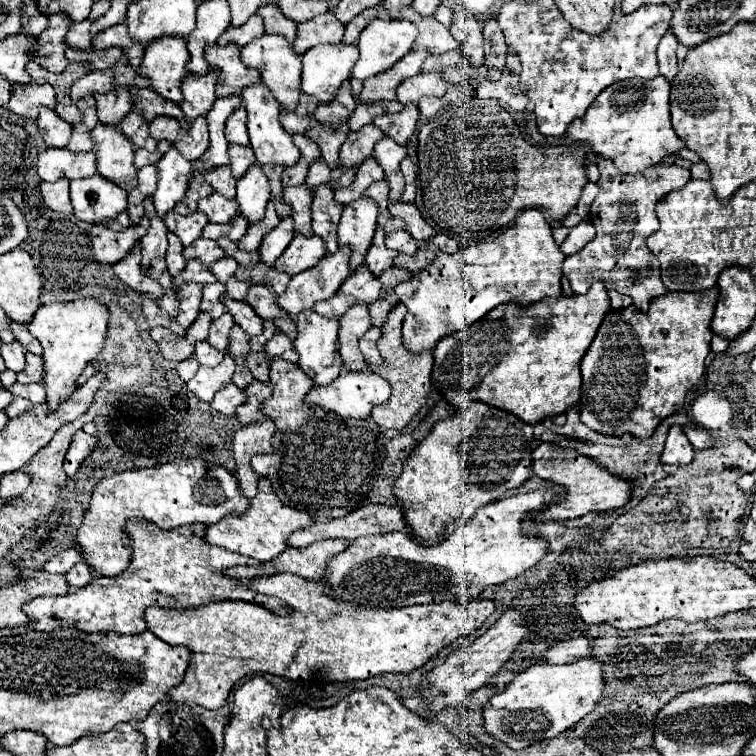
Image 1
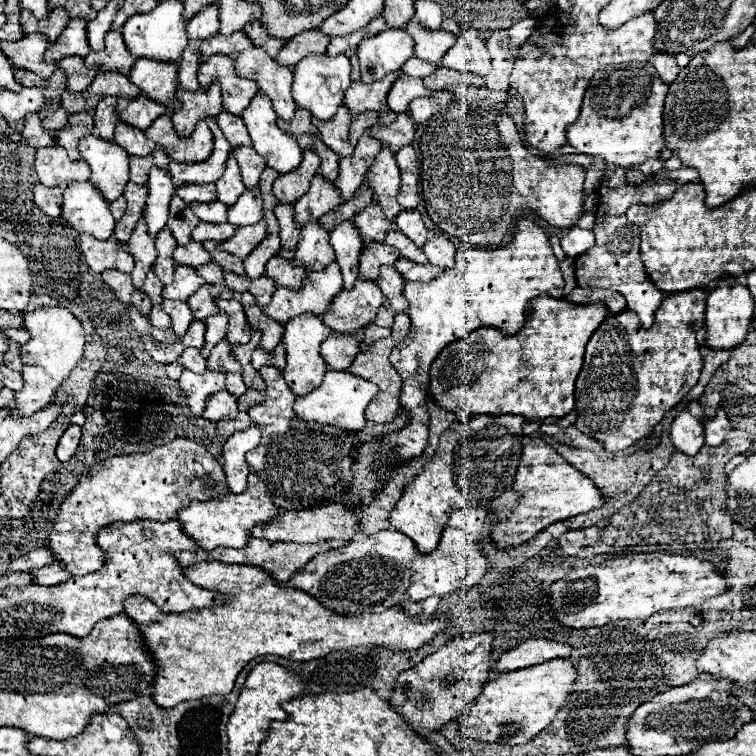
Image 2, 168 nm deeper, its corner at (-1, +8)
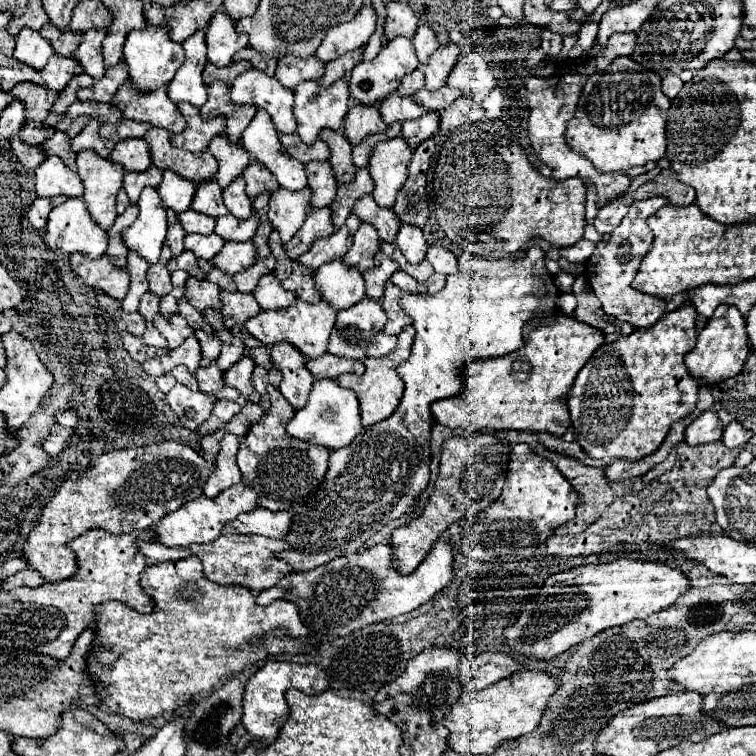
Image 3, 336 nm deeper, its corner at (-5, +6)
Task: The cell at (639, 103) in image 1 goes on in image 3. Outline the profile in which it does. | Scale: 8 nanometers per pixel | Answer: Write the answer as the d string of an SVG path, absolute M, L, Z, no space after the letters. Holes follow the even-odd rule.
M618 57L602 73L594 73L586 81L582 89L582 97L578 101L576 115L572 121L568 121L568 127L566 127L566 143L574 151L580 151L582 155L586 155L592 161L592 165L602 173L628 171L630 167L644 165L646 161L658 161L666 153L664 123L666 123L666 113L672 101L664 97L658 73L632 71L634 65L636 63L632 63L630 57Z

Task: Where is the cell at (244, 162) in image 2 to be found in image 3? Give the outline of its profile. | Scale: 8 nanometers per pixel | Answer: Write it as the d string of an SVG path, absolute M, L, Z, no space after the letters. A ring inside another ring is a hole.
M252 161L242 177L246 179L246 193L250 199L254 199L256 195L260 195L262 191L276 191L278 185L276 185L276 179L272 177L272 173L268 173L268 169L264 169L264 165L260 165L260 161Z

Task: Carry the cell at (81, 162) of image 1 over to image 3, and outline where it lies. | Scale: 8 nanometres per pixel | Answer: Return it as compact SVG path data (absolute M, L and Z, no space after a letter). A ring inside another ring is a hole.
M50 155L36 169L36 193L38 197L82 197L84 183L76 171L66 169L60 157Z

